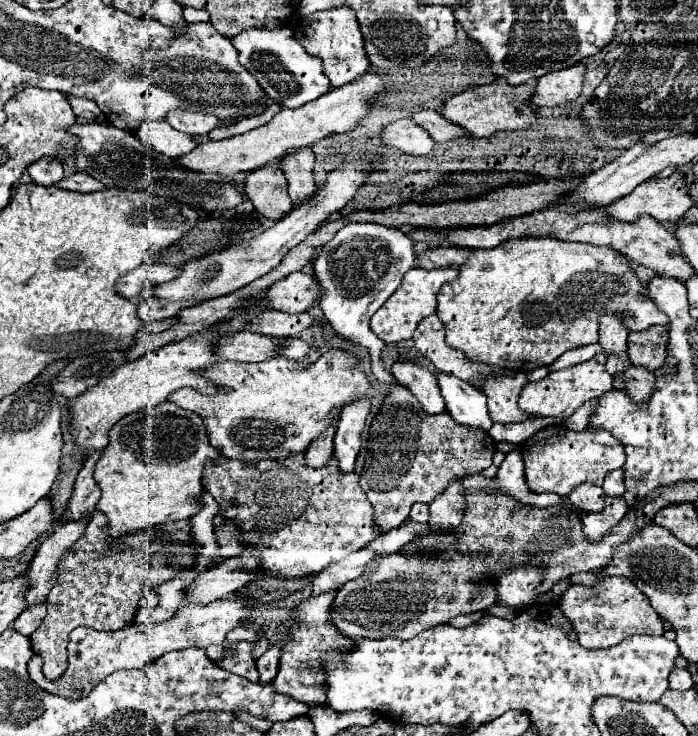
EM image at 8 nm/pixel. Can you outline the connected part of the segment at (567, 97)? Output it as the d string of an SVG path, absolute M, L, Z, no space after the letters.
M575 64L573 68L541 76L535 84L535 94L529 102L535 106L561 106L565 102L571 102L581 94L583 76L585 64Z

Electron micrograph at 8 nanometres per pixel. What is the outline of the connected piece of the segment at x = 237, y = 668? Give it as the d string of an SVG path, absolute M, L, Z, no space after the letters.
M249 642L227 646L223 656L217 660L217 666L227 672L239 674L251 682L259 682L259 672L255 668L255 660L251 658L251 650L253 650L253 644Z

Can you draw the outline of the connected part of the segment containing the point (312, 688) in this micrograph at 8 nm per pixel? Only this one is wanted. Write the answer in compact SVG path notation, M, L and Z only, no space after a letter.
M333 588L333 590L329 590L329 592L323 592L323 594L319 594L319 596L309 596L309 598L305 598L303 602L299 602L299 606L295 608L295 612L291 614L295 626L293 626L291 632L289 632L287 644L281 648L279 676L273 680L273 688L277 688L277 692L283 692L283 694L295 698L297 702L307 704L307 706L327 706L327 700L325 700L325 698L327 698L327 692L325 692L327 682L325 682L325 670L321 668L321 666L323 666L323 658L321 658L321 656L325 656L325 652L329 652L329 650L351 652L351 650L355 648L355 642L353 642L349 636L343 636L343 634L335 628L335 624L331 622L331 614L329 614L329 612L331 612L331 604L333 604L335 596L337 596L337 588Z

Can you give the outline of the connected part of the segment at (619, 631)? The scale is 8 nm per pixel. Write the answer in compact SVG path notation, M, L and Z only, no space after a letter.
M613 576L613 578L603 578L603 580L601 580L601 582L597 582L597 584L595 584L595 586L583 586L583 584L571 584L571 586L569 586L569 590L567 590L567 592L565 592L565 596L561 596L561 600L559 600L559 606L561 606L561 610L563 610L563 614L565 614L565 618L567 618L567 620L569 620L569 622L571 622L571 624L573 624L573 628L575 628L575 632L577 632L577 636L579 636L579 644L581 644L581 646L585 646L585 648L609 648L609 646L615 646L615 644L619 644L619 642L621 642L621 640L625 640L625 638L629 638L629 636L635 636L635 634L647 634L647 635L655 635L655 636L661 636L664 633L664 628L663 628L663 624L661 622L661 619L659 618L659 616L657 616L657 612L653 612L653 608L651 608L651 604L649 604L649 600L645 600L645 594L643 594L643 592L639 592L639 588L637 588L637 586L635 586L635 584L633 584L633 582L631 582L631 580L625 580L625 578L617 578L617 576Z

